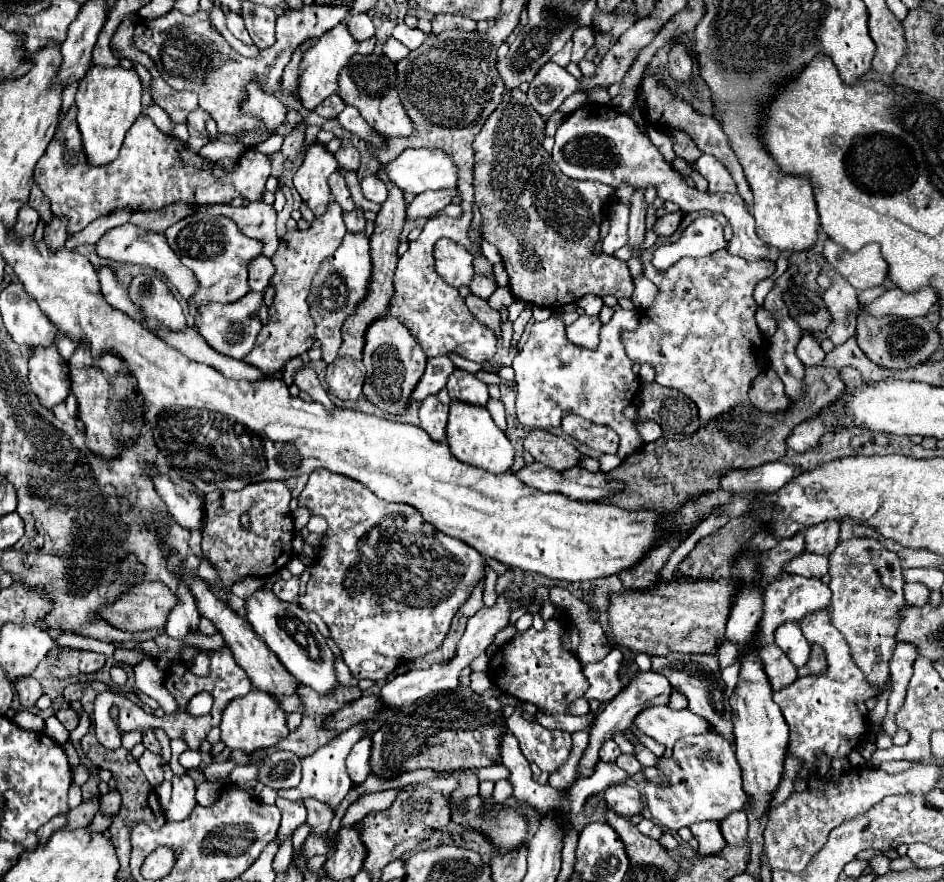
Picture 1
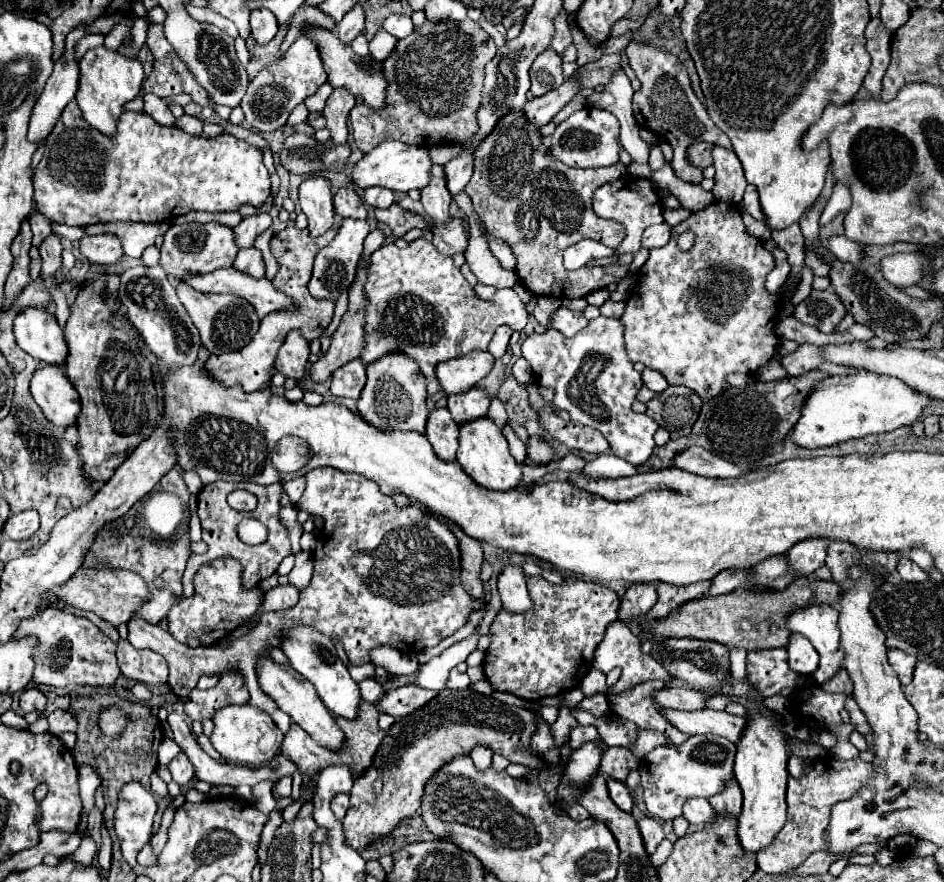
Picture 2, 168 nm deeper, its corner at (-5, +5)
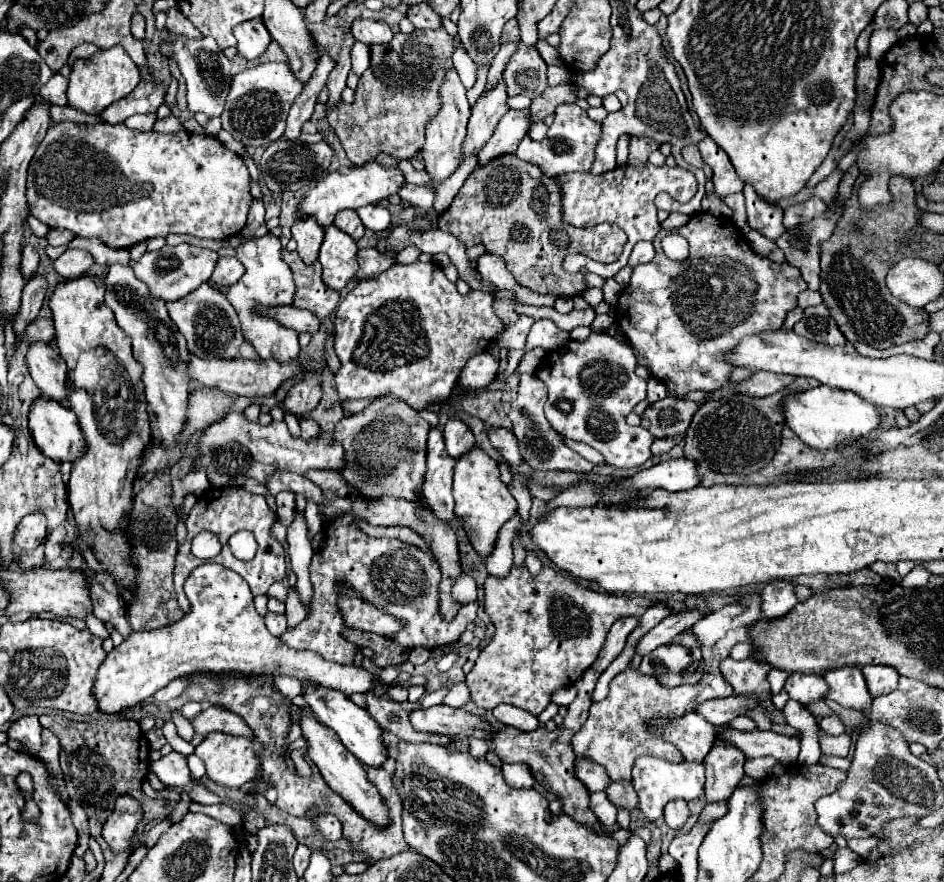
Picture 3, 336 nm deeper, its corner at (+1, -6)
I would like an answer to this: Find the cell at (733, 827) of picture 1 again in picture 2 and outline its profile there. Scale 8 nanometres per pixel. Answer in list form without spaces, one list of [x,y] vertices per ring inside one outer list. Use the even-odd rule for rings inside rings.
[[[731,779],[731,785],[727,785],[727,789],[723,789],[723,793],[717,793],[715,797],[709,799],[709,803],[715,811],[721,811],[721,813],[727,811],[731,815],[739,815],[741,801],[743,801],[741,799],[741,789],[739,789],[735,779]]]

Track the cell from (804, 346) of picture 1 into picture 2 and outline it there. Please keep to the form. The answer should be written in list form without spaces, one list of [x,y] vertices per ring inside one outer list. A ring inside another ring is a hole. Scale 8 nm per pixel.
[[[809,343],[799,345],[793,353],[785,355],[781,359],[781,365],[787,371],[787,377],[799,377],[799,375],[803,375],[807,371],[817,369],[821,363],[823,363],[823,359],[821,359],[819,347],[809,345]]]

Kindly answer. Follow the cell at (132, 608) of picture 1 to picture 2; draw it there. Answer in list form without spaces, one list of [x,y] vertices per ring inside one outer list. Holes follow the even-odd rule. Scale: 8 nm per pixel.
[[[79,569],[75,573],[75,577],[71,577],[71,581],[67,581],[67,585],[61,585],[61,589],[55,589],[53,595],[57,599],[65,601],[67,605],[73,605],[73,607],[83,609],[83,611],[93,611],[95,615],[99,615],[101,619],[105,619],[117,627],[121,623],[127,623],[135,615],[135,609],[139,605],[143,605],[143,601],[147,599],[149,587],[133,571],[125,571],[125,569],[101,569],[101,571]]]

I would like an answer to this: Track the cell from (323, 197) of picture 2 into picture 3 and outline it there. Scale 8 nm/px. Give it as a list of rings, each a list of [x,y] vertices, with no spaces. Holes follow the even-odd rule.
[[[313,216],[297,218],[293,228],[293,238],[297,240],[297,252],[305,264],[311,264],[319,256],[319,248],[323,242],[323,226],[317,224]]]

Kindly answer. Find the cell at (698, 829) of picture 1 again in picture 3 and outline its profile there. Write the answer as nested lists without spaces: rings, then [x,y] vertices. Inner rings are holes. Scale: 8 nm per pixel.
[[[671,800],[665,806],[665,822],[669,828],[673,830],[681,830],[685,826],[685,822],[691,818],[691,810],[687,806],[685,800]]]

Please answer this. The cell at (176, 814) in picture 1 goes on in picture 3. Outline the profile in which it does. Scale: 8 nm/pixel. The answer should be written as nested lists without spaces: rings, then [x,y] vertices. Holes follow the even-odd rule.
[[[171,752],[171,754],[161,756],[159,760],[151,762],[151,770],[169,788],[183,790],[189,784],[187,758],[183,754],[179,754],[179,752]]]

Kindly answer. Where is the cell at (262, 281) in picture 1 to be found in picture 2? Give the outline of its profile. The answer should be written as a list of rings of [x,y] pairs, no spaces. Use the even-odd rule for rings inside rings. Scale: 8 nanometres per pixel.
[[[249,247],[249,249],[241,249],[235,257],[235,265],[233,265],[237,271],[243,271],[255,279],[261,279],[265,277],[265,261],[263,261],[263,255],[261,251],[257,251],[255,247]]]

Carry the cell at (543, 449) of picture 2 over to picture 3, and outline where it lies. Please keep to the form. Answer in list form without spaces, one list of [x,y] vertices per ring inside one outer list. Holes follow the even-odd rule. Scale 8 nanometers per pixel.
[[[493,428],[493,430],[489,430],[489,440],[513,468],[519,468],[523,464],[523,456],[519,452],[517,438],[511,434],[511,430]]]

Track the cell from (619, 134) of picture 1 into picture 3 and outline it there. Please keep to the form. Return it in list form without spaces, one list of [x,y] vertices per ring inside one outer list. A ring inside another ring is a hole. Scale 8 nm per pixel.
[[[561,104],[555,112],[555,122],[549,126],[545,140],[535,142],[529,136],[525,136],[519,142],[517,156],[525,162],[537,164],[543,174],[547,176],[561,176],[569,172],[589,172],[591,164],[595,162],[595,148],[601,138],[601,124],[591,120],[585,110],[581,110],[577,104]]]

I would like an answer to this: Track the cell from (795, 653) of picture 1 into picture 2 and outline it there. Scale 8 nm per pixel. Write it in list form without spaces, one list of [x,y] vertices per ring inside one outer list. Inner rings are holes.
[[[799,633],[791,635],[787,651],[789,651],[789,665],[791,669],[795,669],[795,673],[813,675],[815,667],[819,667],[819,655],[807,637]]]

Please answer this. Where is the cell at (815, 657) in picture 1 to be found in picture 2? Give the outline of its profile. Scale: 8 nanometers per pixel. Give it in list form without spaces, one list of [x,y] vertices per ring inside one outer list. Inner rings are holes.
[[[843,669],[843,671],[839,671],[831,681],[827,681],[825,685],[820,686],[823,691],[829,691],[829,693],[849,693],[851,695],[851,691],[853,691],[853,681],[849,679],[849,675],[847,675],[847,671]]]

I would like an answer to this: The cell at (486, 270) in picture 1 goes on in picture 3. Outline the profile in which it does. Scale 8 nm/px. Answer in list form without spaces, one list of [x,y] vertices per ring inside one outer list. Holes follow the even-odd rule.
[[[413,30],[411,34],[397,32],[389,44],[371,46],[371,66],[359,78],[359,86],[355,92],[355,102],[351,106],[341,104],[339,110],[327,110],[329,124],[341,140],[341,146],[347,152],[347,158],[361,166],[373,160],[377,154],[385,152],[397,160],[409,160],[417,152],[421,152],[425,144],[425,126],[433,116],[441,110],[441,84],[445,82],[445,74],[453,68],[453,52],[463,48],[457,38],[447,34],[447,30]]]

